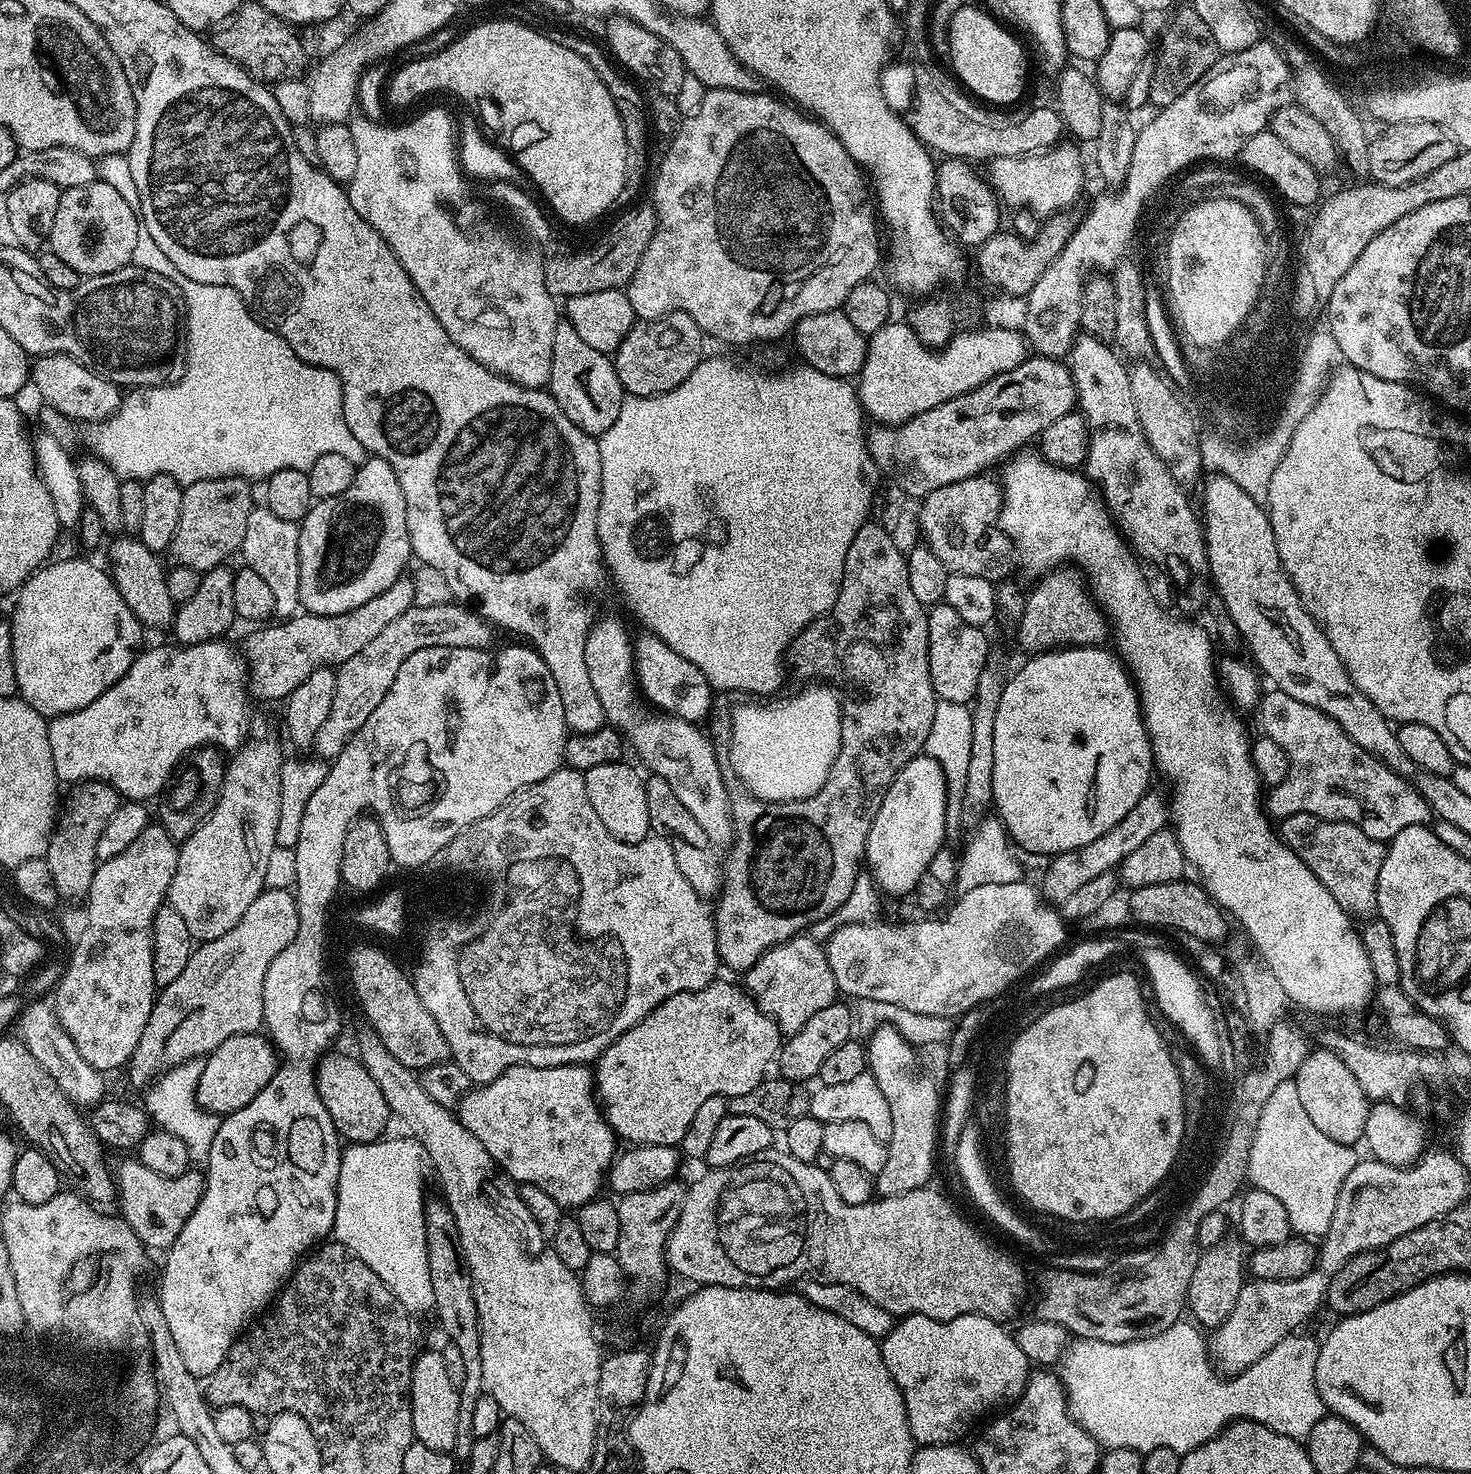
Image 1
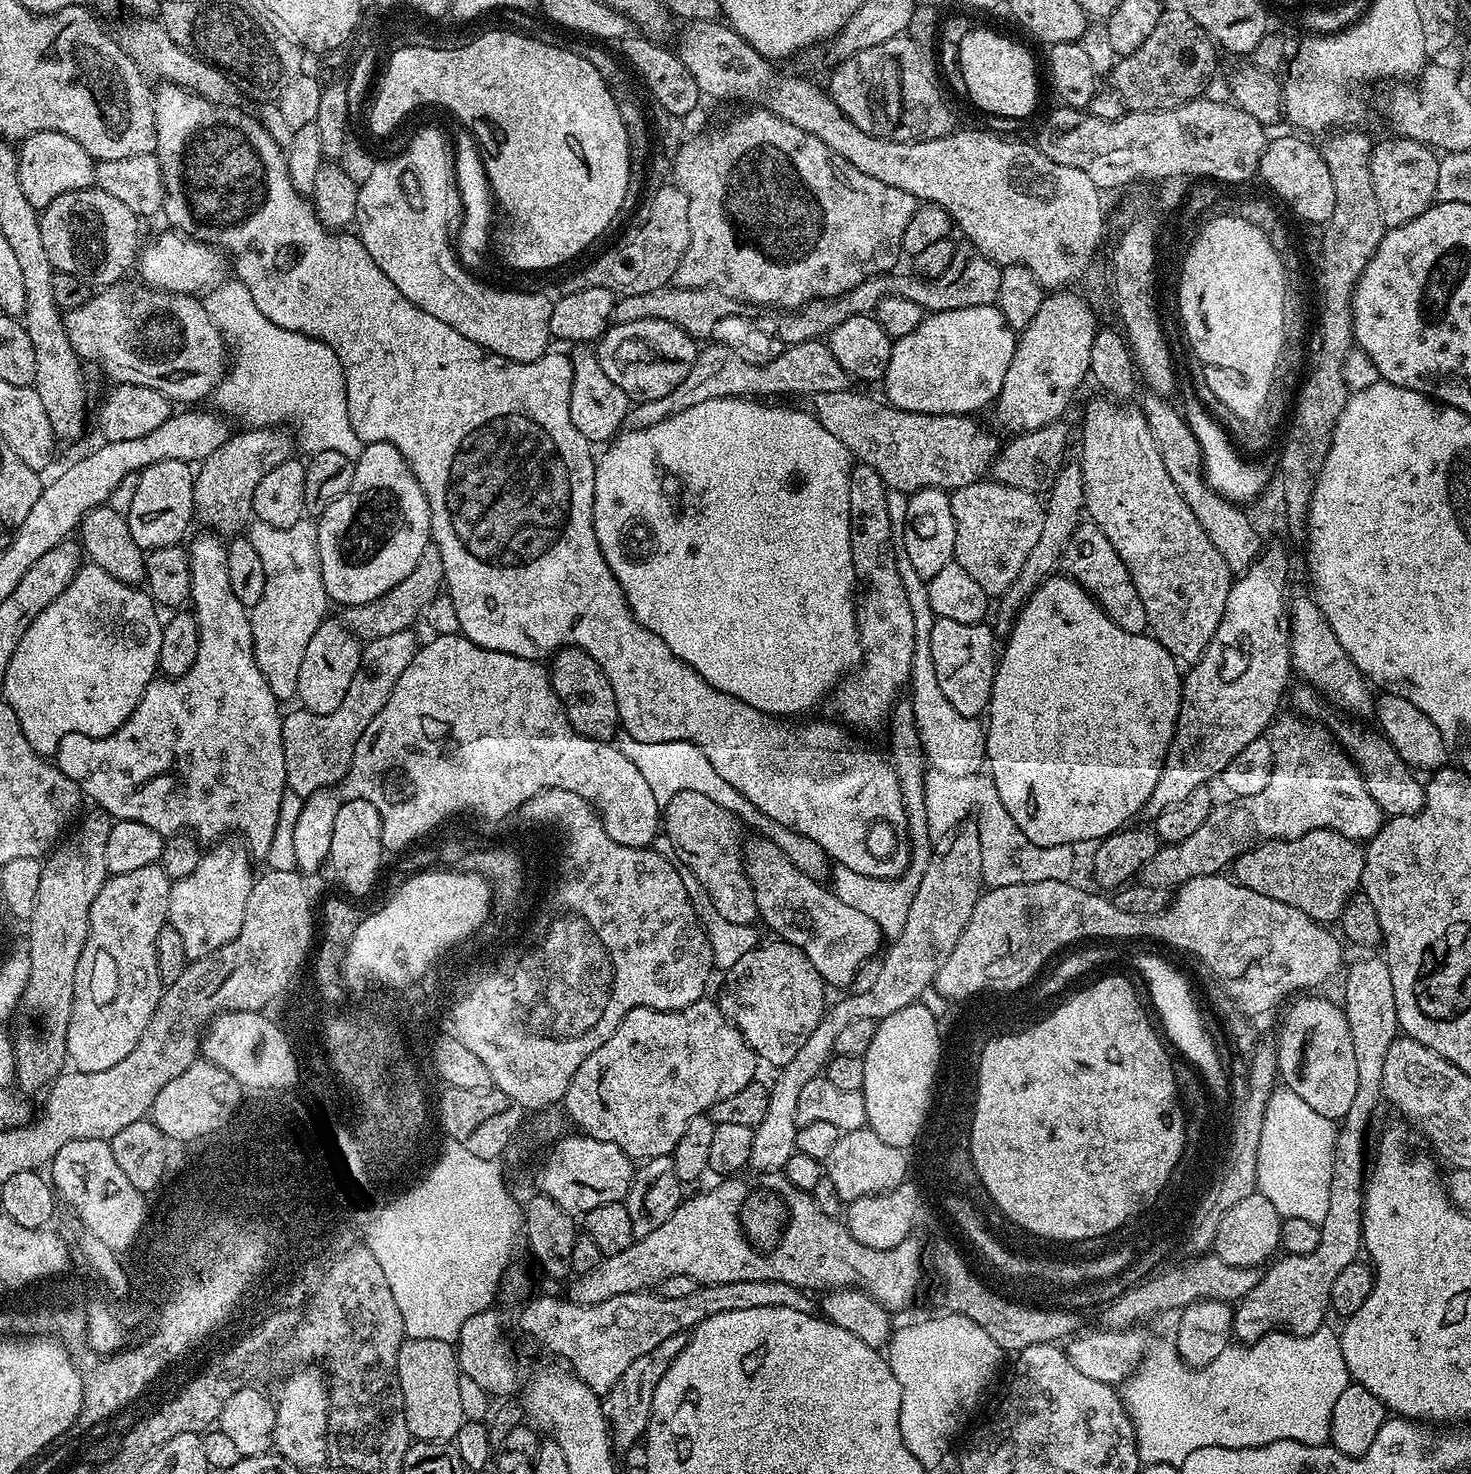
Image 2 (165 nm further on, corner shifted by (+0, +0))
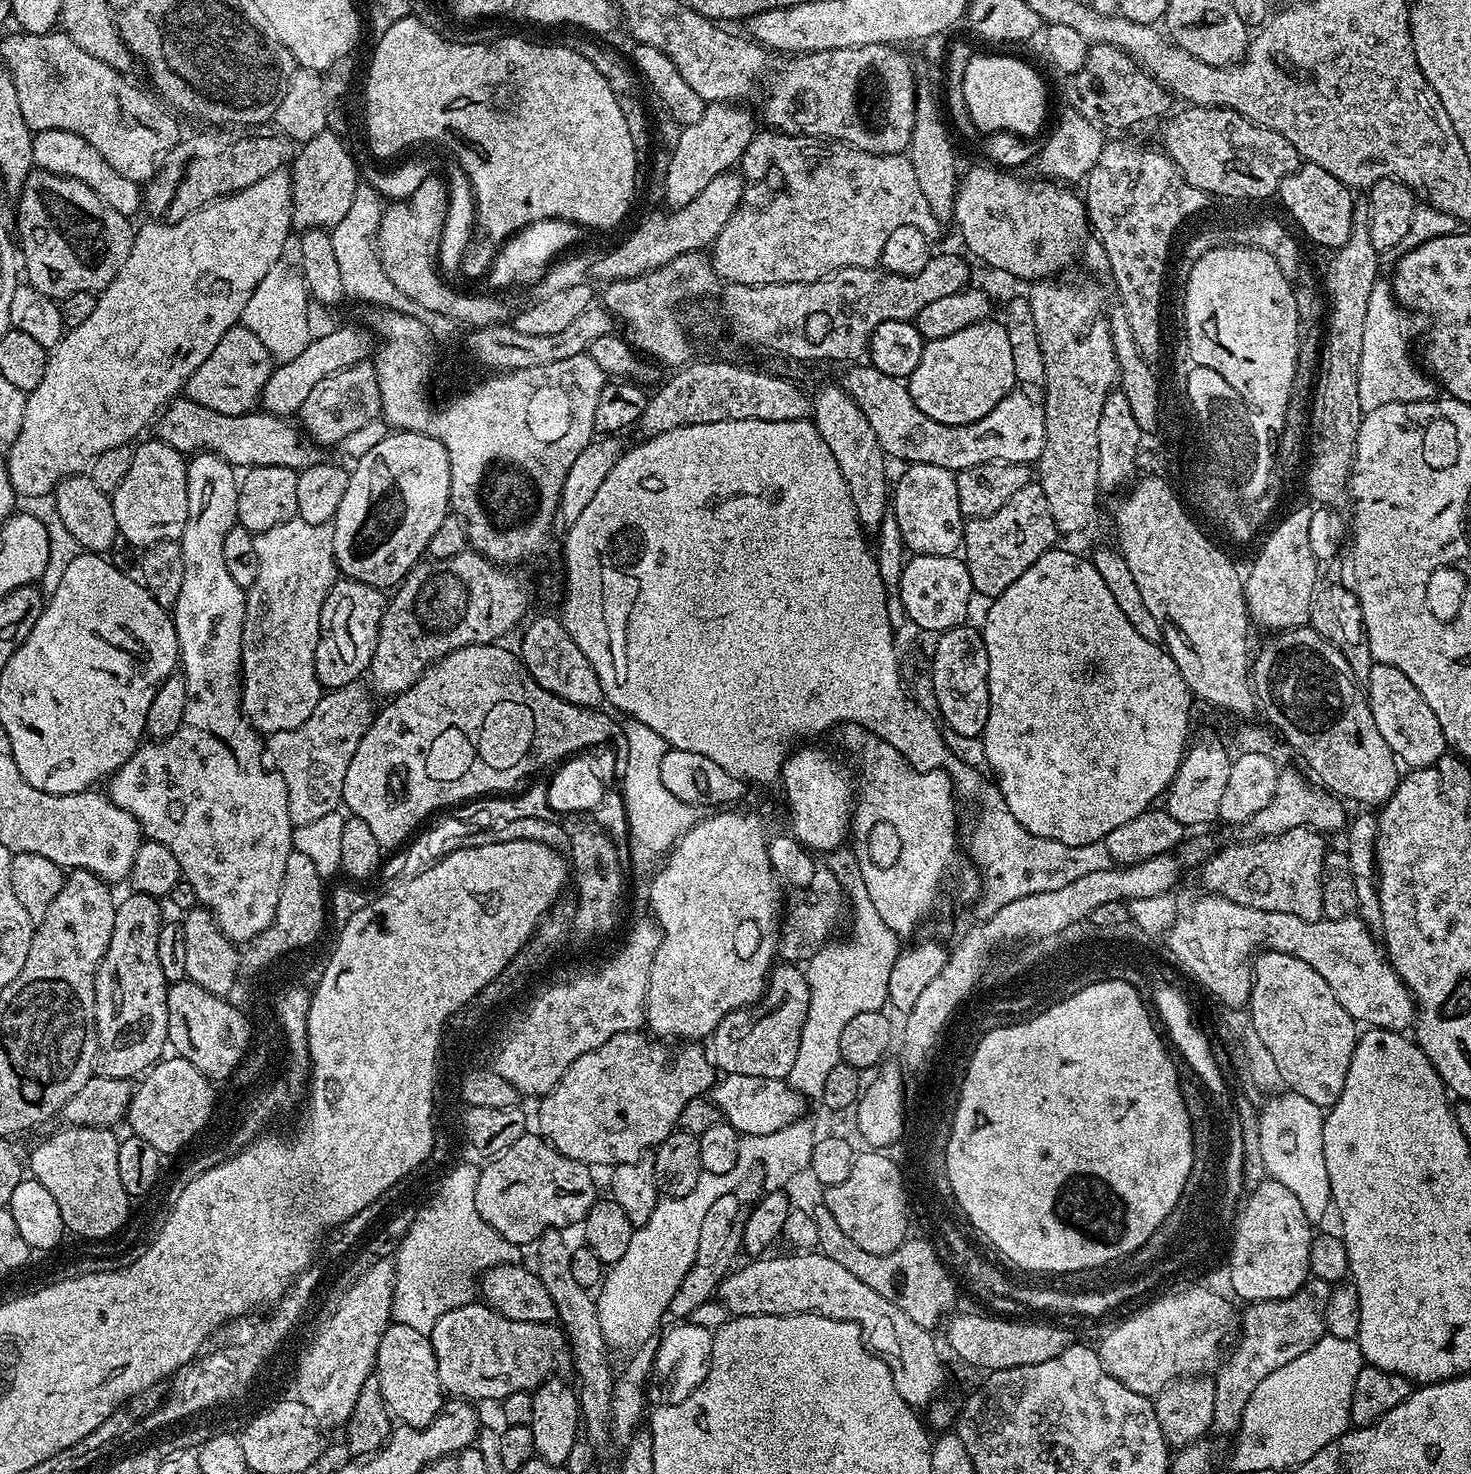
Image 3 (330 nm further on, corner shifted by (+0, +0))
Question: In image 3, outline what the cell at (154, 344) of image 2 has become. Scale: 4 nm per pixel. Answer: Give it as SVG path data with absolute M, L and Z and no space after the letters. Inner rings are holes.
M231 328L226 330L226 334L222 334L210 358L206 358L206 362L202 362L202 366L198 366L198 370L194 370L194 374L189 378L187 399L218 414L246 414L253 411L263 397L264 387L273 367L271 354L249 328Z

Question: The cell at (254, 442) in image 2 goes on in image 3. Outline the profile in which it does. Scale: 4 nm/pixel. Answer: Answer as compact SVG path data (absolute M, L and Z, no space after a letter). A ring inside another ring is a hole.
M365 362L350 366L346 370L338 370L338 374L330 374L330 378L322 378L322 382L314 386L310 398L302 402L298 413L298 424L314 444L339 446L342 438L362 430L362 426L377 423L381 416L376 365Z

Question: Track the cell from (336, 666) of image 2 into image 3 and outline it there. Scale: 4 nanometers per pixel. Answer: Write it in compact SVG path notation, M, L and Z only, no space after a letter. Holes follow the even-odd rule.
M347 578L337 579L326 594L320 619L318 650L314 654L314 670L321 689L344 688L355 684L372 666L374 646L378 646L378 630L388 606L389 597L369 584Z

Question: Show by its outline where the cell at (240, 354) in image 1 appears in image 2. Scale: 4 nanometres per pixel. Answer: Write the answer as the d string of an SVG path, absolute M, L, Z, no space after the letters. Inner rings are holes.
M225 279L208 292L203 301L204 309L210 314L214 326L218 326L230 349L230 367L225 371L214 393L214 401L216 400L217 404L215 407L225 417L233 421L241 420L241 425L254 428L269 426L296 428L295 443L299 451L301 448L305 454L338 450L338 454L346 454L346 458L356 461L364 453L364 441L357 438L350 426L344 367L338 354L334 354L334 350L330 350L326 342L301 332L286 330L282 326L274 326L274 322L270 322L270 318L266 318L266 314L262 314L258 306L254 306L254 298L250 298L250 290L246 290L241 280Z

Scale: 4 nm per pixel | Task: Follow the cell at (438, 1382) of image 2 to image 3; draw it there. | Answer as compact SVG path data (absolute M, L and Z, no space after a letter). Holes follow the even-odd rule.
M389 1323L378 1342L374 1379L380 1387L385 1409L401 1425L424 1428L434 1422L446 1403L446 1393L438 1378L438 1364L434 1358L431 1339L410 1326Z

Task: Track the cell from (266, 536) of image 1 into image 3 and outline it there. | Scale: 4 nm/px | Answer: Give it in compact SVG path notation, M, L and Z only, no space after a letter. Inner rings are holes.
M302 519L282 522L282 526L274 526L274 530L255 533L254 550L258 550L258 578L252 588L247 589L244 602L244 641L242 642L242 658L240 659L240 707L244 710L244 717L252 723L252 727L261 734L271 734L282 730L294 730L314 714L314 706L318 706L322 689L316 671L314 670L314 654L318 650L320 637L320 619L322 606L326 602L326 594L332 589L338 579L338 569L334 558L334 523L311 524Z

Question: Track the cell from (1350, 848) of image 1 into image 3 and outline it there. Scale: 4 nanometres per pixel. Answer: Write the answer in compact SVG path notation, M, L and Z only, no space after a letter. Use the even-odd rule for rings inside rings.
M1291 828L1281 836L1265 836L1252 838L1248 844L1232 844L1229 848L1221 847L1212 853L1202 865L1204 884L1209 893L1222 898L1230 898L1230 902L1238 902L1238 906L1250 906L1254 910L1270 910L1278 914L1294 914L1294 918L1303 920L1322 920L1322 888L1324 886L1324 848L1325 837L1310 828Z

